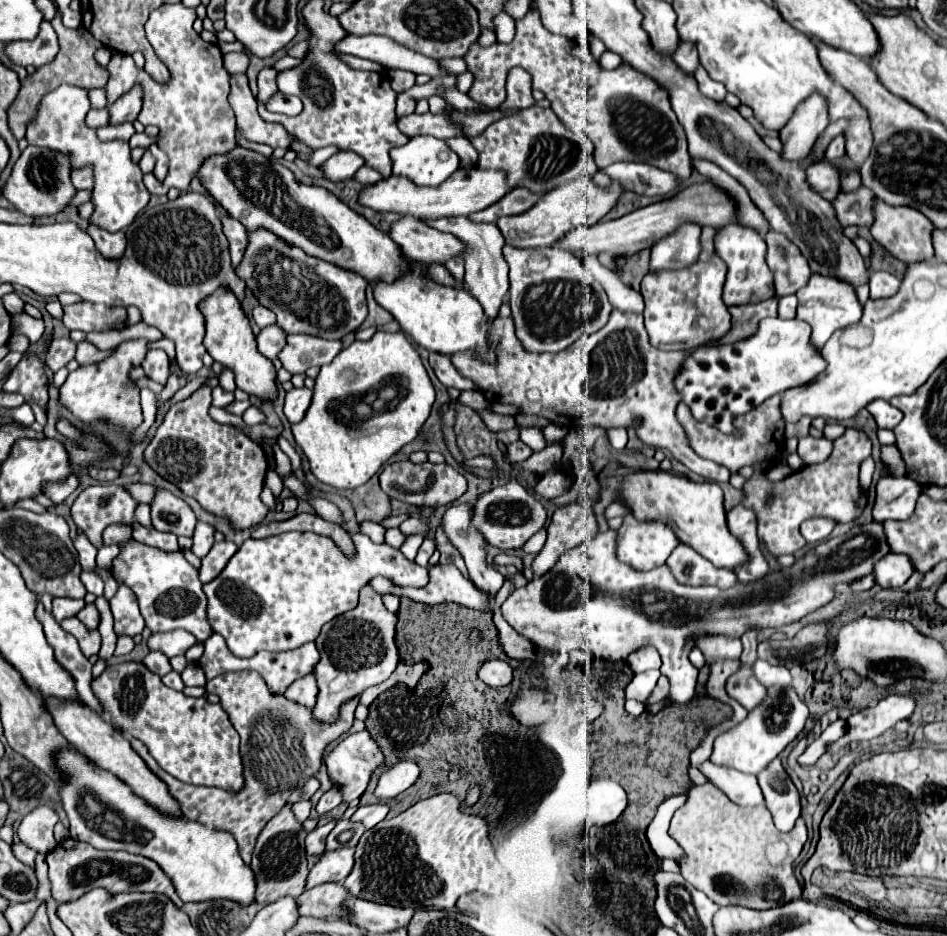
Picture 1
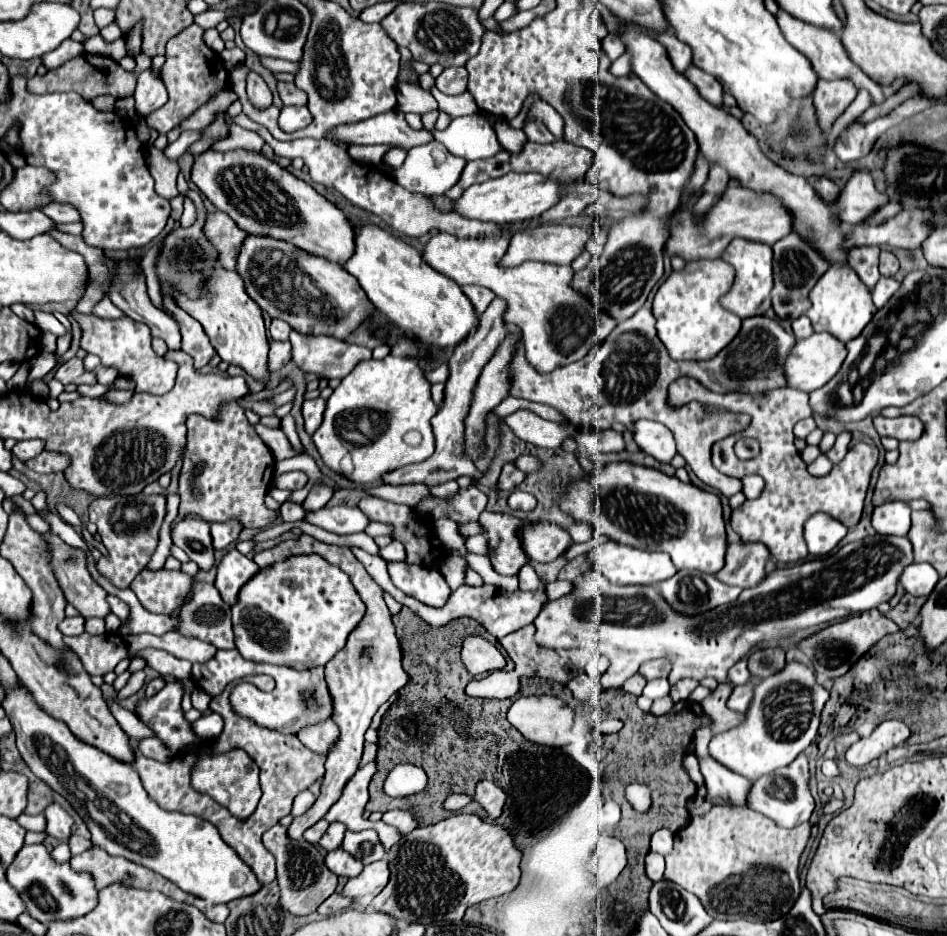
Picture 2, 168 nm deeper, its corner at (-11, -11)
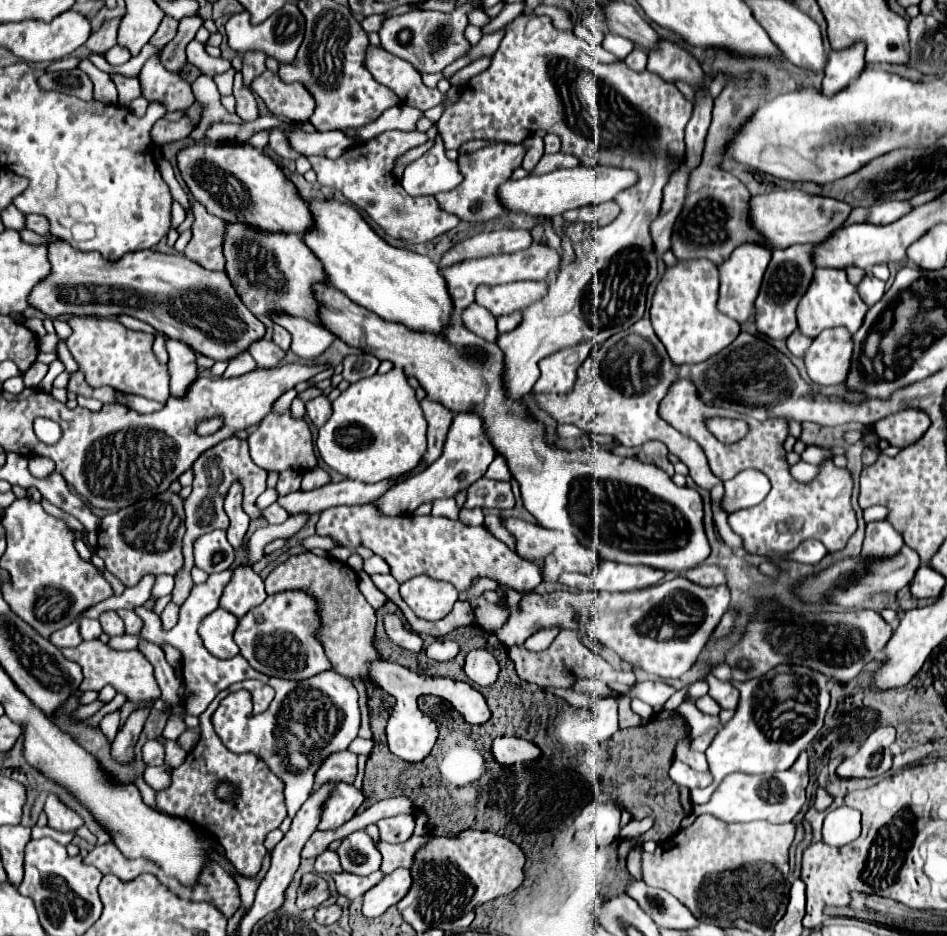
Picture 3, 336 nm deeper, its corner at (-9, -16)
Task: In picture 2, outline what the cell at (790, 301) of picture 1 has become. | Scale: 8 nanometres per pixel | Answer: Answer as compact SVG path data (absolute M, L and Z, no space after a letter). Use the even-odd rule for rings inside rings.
M806 315L794 319L794 321L792 321L792 329L794 329L796 339L804 339L804 337L808 337L808 335L814 333L814 331L812 331L812 325L810 325L810 319L808 319Z

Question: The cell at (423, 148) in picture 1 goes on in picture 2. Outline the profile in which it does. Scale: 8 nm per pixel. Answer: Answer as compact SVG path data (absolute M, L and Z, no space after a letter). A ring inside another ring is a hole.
M432 141L432 143L426 143L426 145L412 147L408 151L408 159L404 161L404 165L400 169L396 169L392 175L394 175L396 183L400 183L410 193L444 195L450 187L454 187L458 183L464 165L466 165L466 161L462 157L452 155L442 143Z

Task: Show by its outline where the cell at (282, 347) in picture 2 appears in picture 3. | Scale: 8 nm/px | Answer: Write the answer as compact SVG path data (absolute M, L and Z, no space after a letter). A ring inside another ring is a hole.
M258 340L258 342L252 342L248 352L252 354L252 358L256 360L258 368L272 368L272 366L278 366L280 360L284 358L284 350L278 348L272 340Z

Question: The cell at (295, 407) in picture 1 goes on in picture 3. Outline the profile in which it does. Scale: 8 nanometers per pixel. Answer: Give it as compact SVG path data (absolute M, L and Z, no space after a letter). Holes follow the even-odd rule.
M318 396L318 398L306 402L306 414L308 414L310 422L312 422L316 428L320 428L320 426L324 426L326 420L330 418L330 414L332 414L332 404L330 404L330 400L328 400L326 396Z

